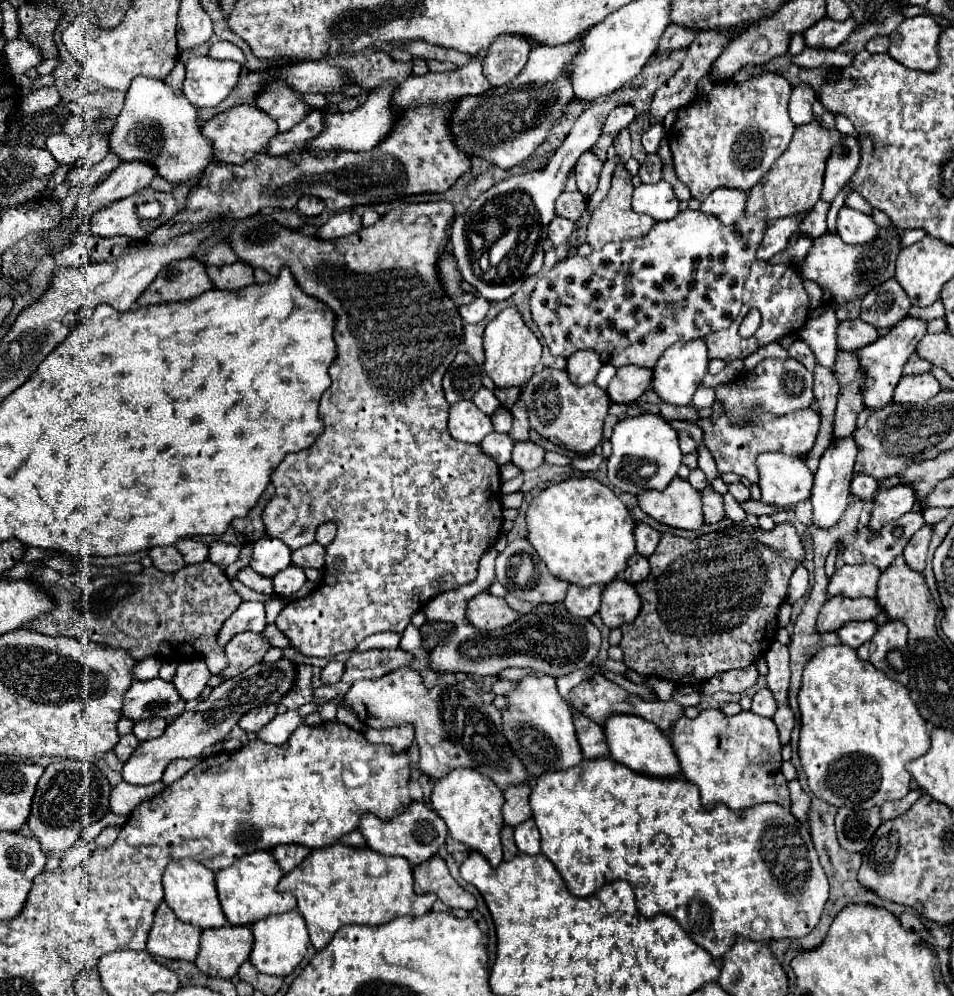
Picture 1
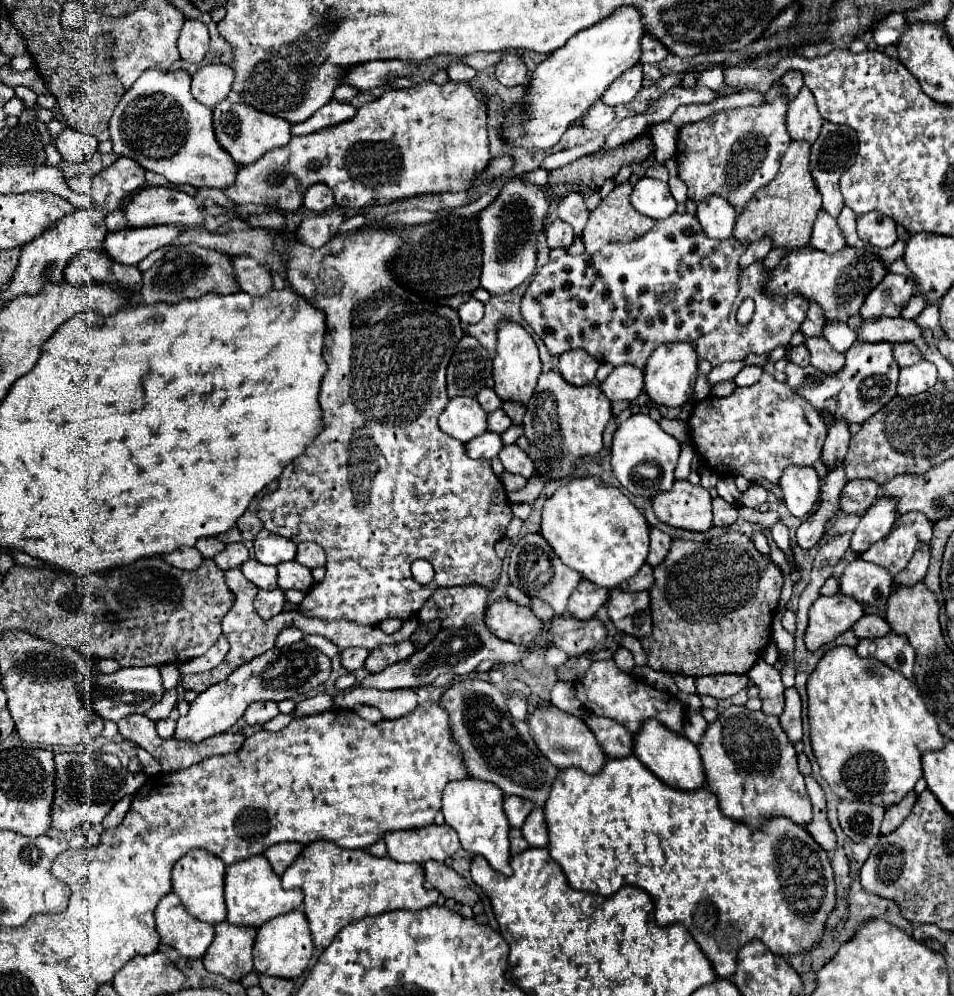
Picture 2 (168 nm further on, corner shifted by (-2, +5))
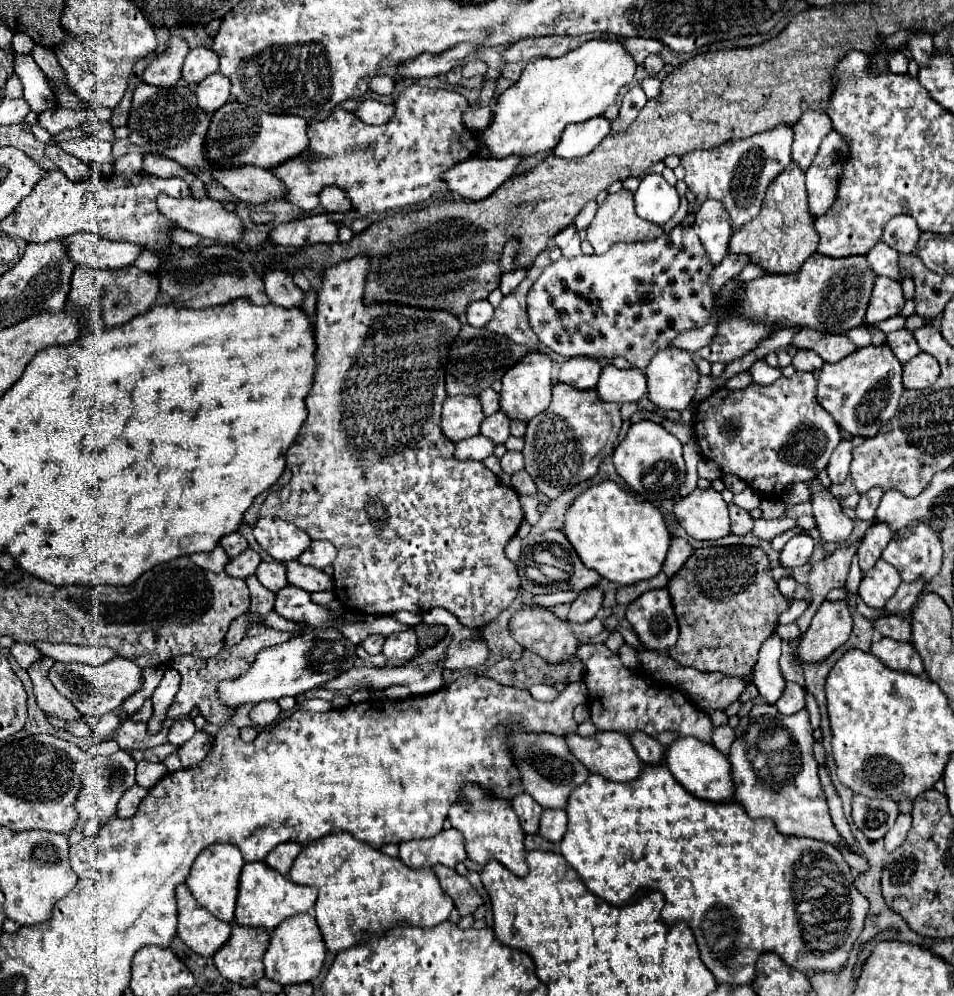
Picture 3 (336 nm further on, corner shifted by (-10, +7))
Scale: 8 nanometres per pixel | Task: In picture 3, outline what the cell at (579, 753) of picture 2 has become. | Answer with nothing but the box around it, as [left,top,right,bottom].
[566,733,644,783]

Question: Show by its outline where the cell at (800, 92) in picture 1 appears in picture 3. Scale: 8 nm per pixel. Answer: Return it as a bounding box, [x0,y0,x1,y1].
[792,111,832,171]

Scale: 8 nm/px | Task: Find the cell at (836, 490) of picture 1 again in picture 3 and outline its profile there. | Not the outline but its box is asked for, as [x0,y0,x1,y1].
[780,535,814,571]

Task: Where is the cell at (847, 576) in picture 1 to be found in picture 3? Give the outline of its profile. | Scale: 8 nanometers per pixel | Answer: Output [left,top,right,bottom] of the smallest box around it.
[860,559,902,609]

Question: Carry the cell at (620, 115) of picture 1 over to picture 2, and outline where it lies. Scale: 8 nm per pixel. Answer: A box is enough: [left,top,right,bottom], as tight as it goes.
[584,103,616,131]

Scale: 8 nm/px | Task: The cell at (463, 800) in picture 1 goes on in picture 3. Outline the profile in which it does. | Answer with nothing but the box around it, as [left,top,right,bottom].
[450,785,528,877]

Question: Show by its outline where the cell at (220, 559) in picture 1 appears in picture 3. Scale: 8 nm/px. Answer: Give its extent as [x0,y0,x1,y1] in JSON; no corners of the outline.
[226,549,260,579]

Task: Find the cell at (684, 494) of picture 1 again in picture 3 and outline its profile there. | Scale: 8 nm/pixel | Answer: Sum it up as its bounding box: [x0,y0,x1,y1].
[674,487,730,541]

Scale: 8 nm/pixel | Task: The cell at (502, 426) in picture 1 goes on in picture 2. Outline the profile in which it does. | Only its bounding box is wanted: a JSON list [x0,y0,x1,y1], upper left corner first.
[488,409,512,433]

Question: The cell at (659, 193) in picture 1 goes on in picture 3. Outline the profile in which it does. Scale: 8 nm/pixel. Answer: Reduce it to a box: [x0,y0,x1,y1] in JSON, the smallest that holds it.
[634,175,680,225]

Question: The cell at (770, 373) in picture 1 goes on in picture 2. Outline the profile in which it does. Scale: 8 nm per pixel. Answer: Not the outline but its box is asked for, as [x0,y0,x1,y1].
[786,341,900,423]

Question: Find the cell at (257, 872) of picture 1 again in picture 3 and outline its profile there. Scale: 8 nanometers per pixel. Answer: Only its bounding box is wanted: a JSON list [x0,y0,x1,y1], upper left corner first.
[234,861,318,931]

